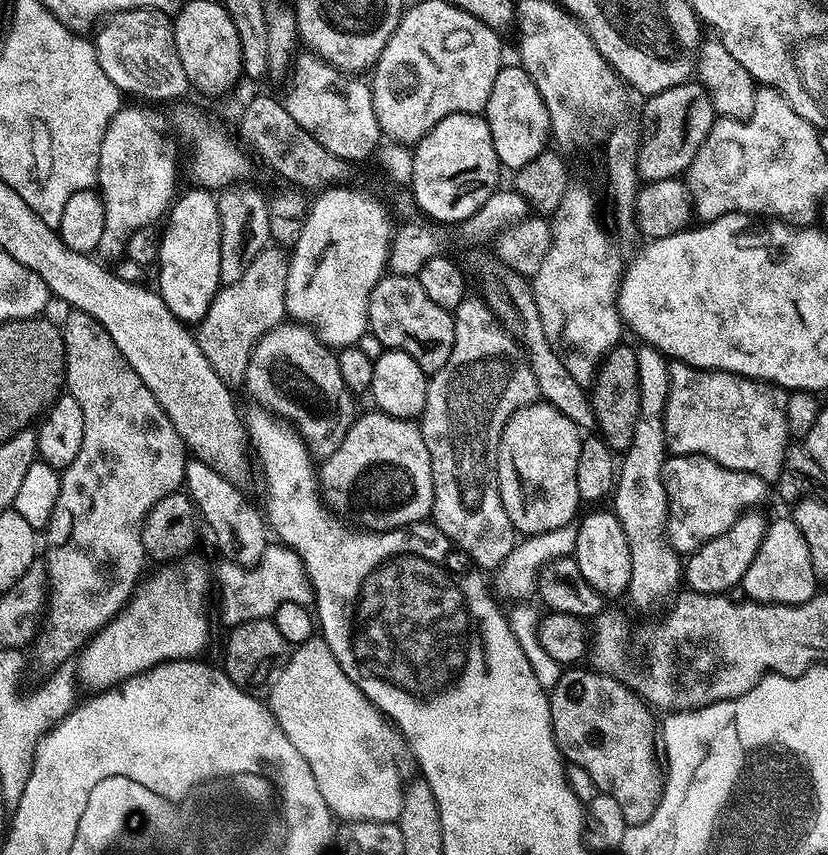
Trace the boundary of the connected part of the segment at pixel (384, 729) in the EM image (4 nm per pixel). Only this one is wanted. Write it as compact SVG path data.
M314 634L309 640L295 645L289 651L288 661L276 673L270 687L267 689L266 703L272 709L272 717L276 719L278 726L286 734L286 738L290 738L290 742L294 742L294 750L298 750L298 754L302 754L302 758L306 760L306 766L310 766L310 774L314 774L314 782L318 782L318 790L326 802L328 811L337 821L352 820L353 825L358 825L390 824L399 820L400 811L403 808L405 789L402 787L402 781L398 776L396 766L394 766L393 751L391 749L396 729L389 723L383 712L379 712L377 708L369 703L368 699L358 690L356 683L350 678L346 678L346 674L342 674L342 666L338 666L334 654L330 654L330 646L326 646L323 636Z

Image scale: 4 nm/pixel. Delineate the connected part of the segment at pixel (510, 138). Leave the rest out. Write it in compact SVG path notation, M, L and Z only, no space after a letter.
M505 63L500 67L482 115L488 121L490 138L494 138L494 150L505 169L515 170L526 166L526 162L538 158L538 154L549 147L552 127L546 102L542 102L538 86L534 86L530 74L526 74L519 63Z

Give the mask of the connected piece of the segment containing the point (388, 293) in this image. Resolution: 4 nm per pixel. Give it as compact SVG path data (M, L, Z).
M385 274L374 286L368 303L368 327L384 344L385 349L405 352L422 366L429 374L442 370L450 350L454 346L453 313L438 306L422 290L419 279L415 276L393 276Z

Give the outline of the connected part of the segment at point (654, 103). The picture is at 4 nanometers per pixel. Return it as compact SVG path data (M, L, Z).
M699 82L679 84L657 96L647 97L643 103L644 113L638 116L642 129L640 153L636 156L636 171L641 181L683 177L718 119L707 88Z

